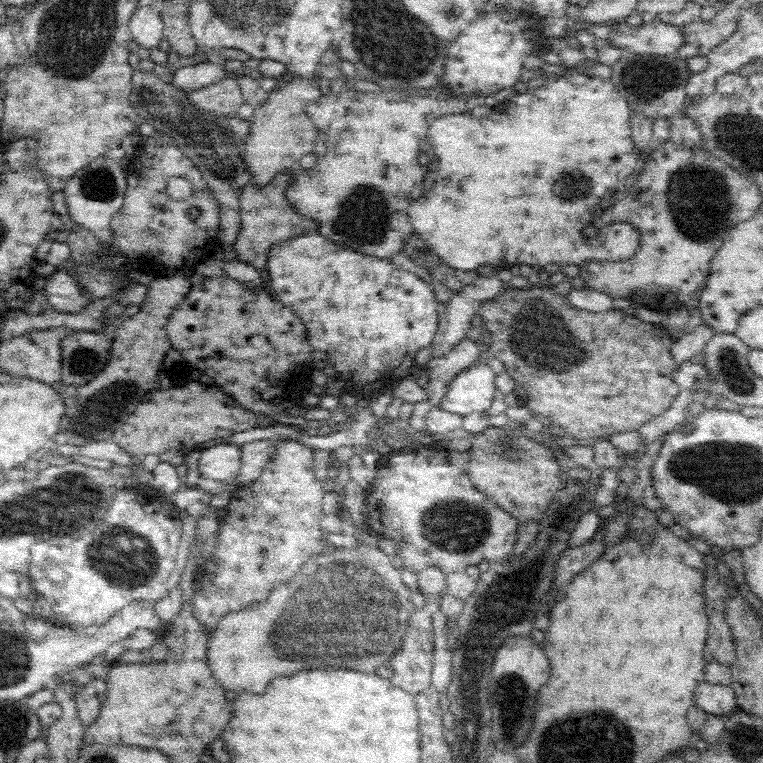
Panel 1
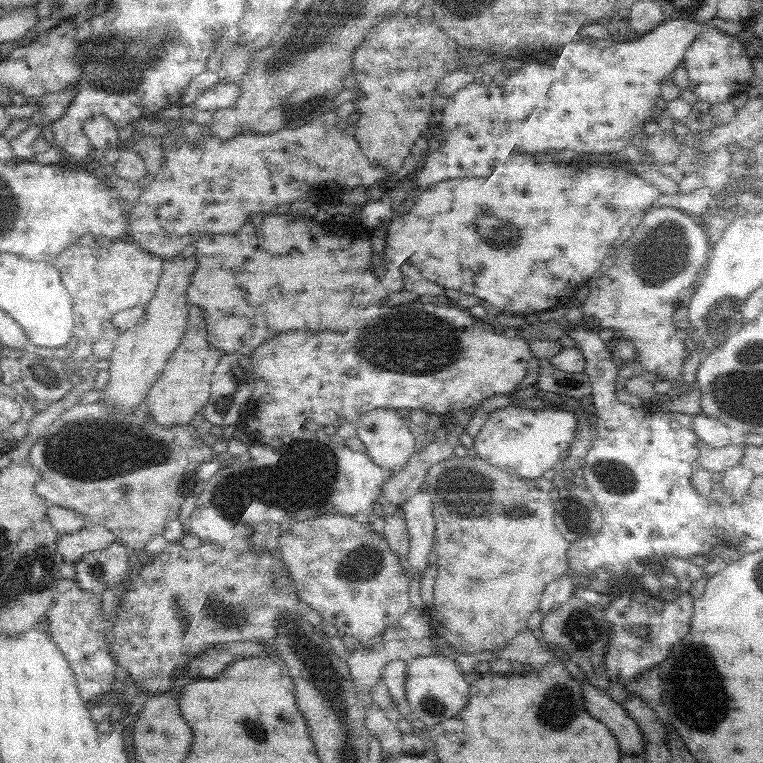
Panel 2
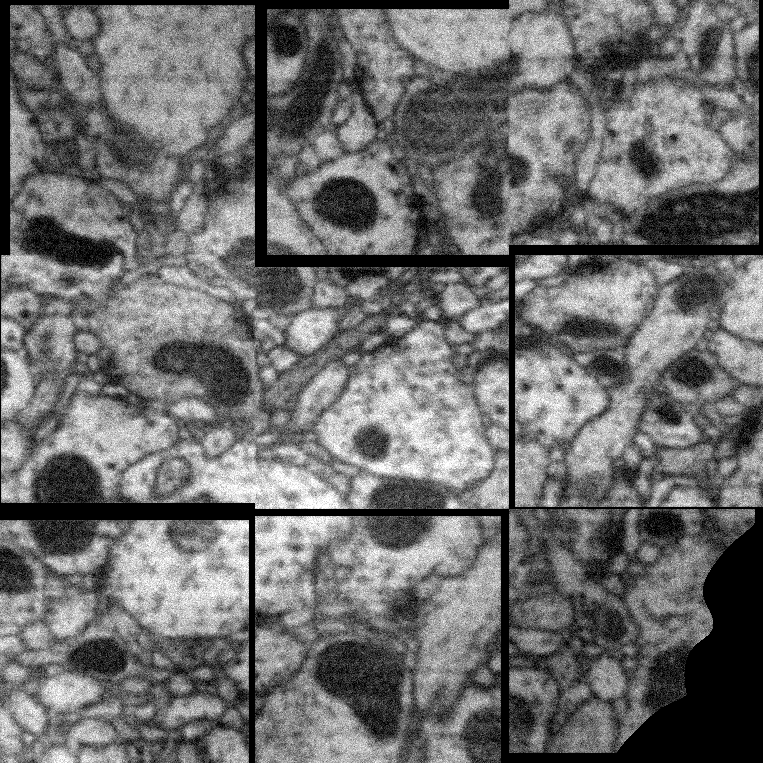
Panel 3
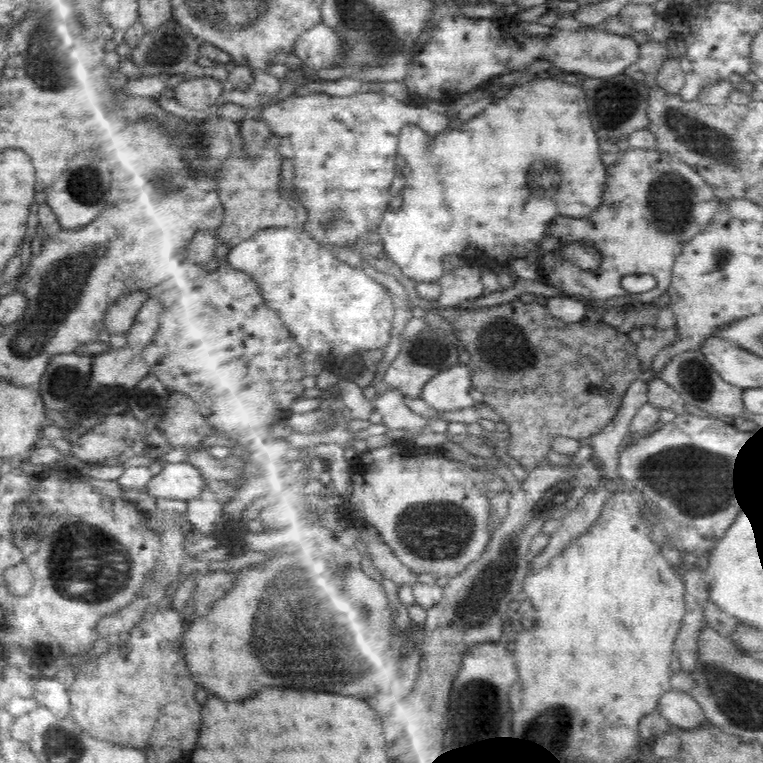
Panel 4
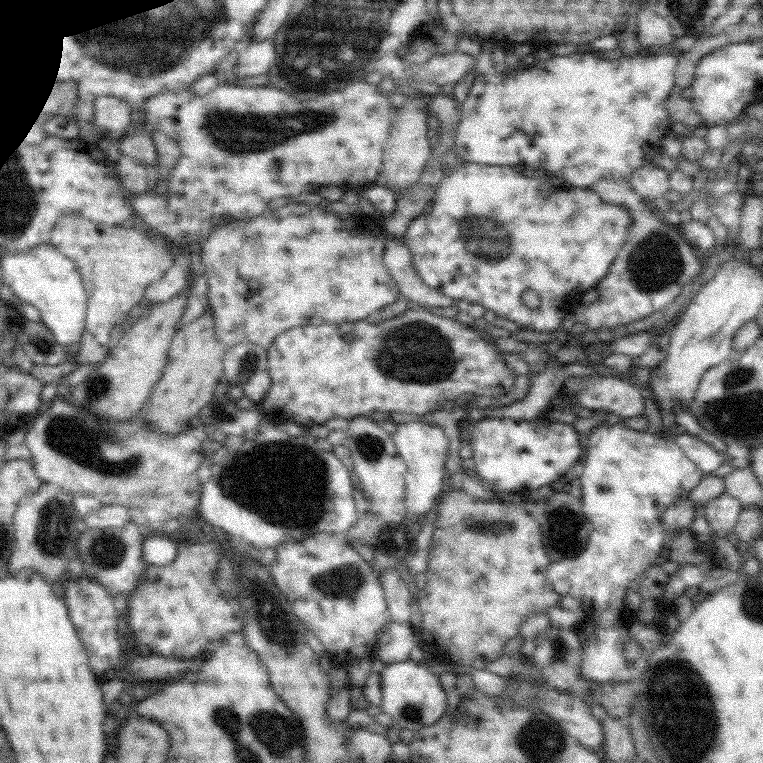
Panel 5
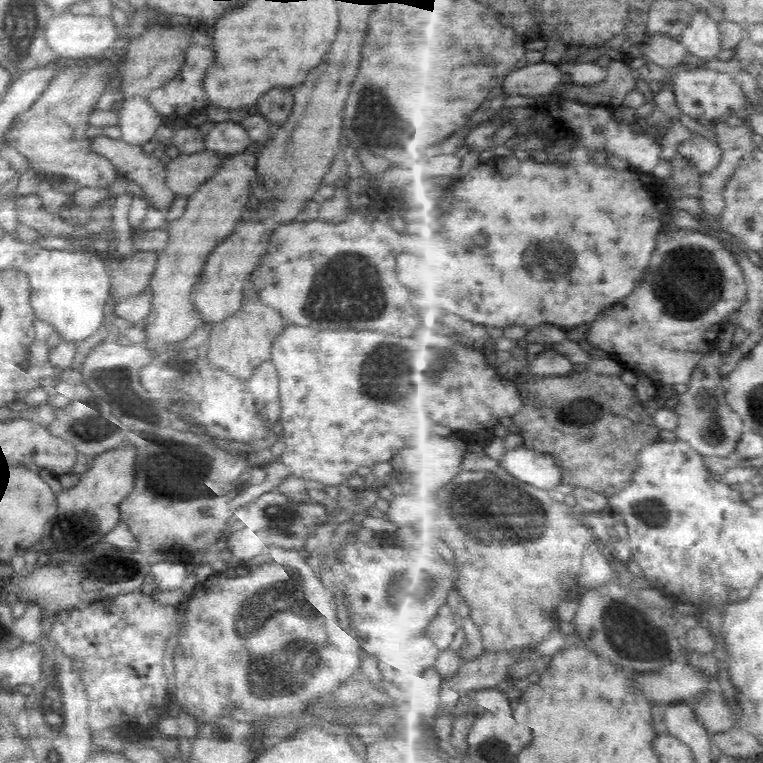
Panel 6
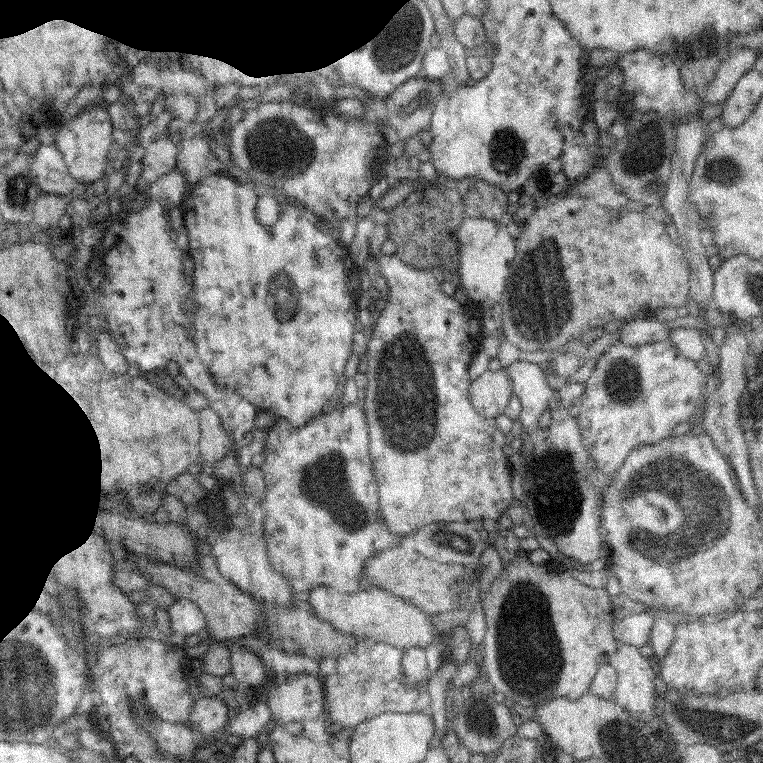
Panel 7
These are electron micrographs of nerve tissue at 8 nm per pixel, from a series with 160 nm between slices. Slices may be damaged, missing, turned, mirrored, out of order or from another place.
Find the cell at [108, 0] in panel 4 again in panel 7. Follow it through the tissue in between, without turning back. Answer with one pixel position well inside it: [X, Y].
[210, 714]

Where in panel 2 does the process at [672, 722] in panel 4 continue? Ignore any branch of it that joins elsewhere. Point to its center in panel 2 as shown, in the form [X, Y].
[598, 703]

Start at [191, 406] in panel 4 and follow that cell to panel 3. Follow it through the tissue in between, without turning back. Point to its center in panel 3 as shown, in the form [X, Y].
[599, 309]

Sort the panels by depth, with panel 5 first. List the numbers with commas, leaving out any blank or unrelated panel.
5, 2, 7, 6, 3, 1, 4

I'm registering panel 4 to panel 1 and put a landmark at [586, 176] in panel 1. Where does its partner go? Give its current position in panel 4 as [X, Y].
[555, 190]

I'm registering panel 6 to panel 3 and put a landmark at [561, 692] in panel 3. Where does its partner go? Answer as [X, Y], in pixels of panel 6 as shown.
[191, 86]

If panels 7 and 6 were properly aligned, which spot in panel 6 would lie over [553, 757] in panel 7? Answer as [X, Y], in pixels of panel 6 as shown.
[56, 486]

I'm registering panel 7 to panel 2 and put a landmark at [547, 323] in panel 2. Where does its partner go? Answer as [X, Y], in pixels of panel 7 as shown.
[366, 252]

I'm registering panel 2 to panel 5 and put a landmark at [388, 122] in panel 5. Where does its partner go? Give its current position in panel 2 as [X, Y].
[368, 143]

